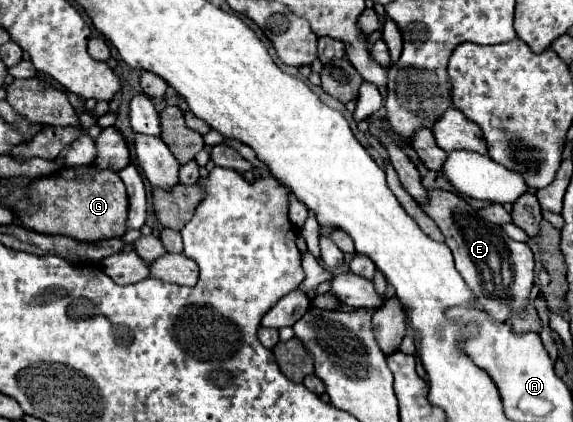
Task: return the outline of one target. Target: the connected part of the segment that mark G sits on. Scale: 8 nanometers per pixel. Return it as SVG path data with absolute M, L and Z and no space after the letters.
M84 165L78 169L60 169L50 177L40 177L32 183L32 203L22 201L18 217L24 227L46 235L68 235L78 241L100 241L122 237L126 233L128 197L122 179L116 171Z

